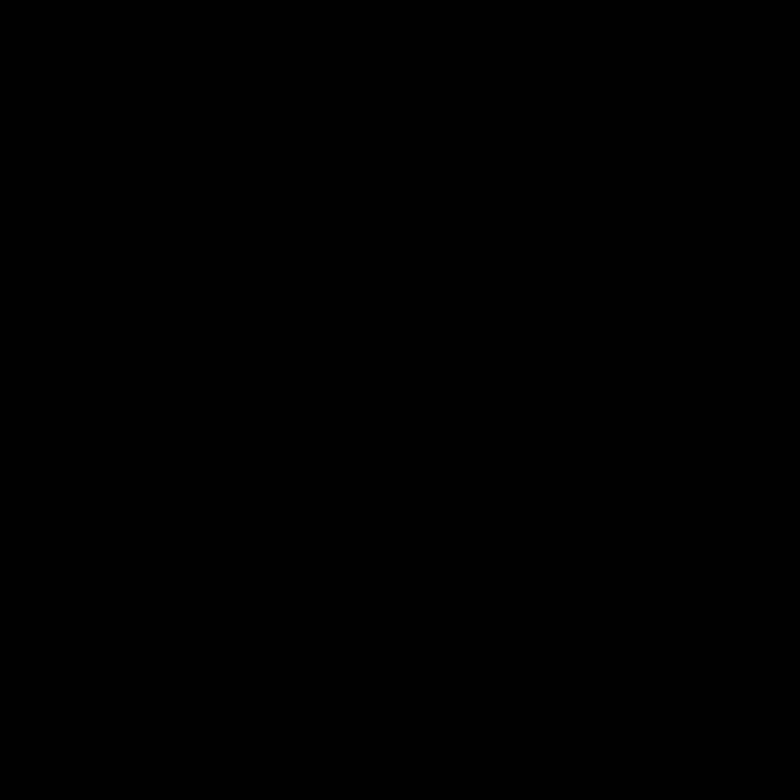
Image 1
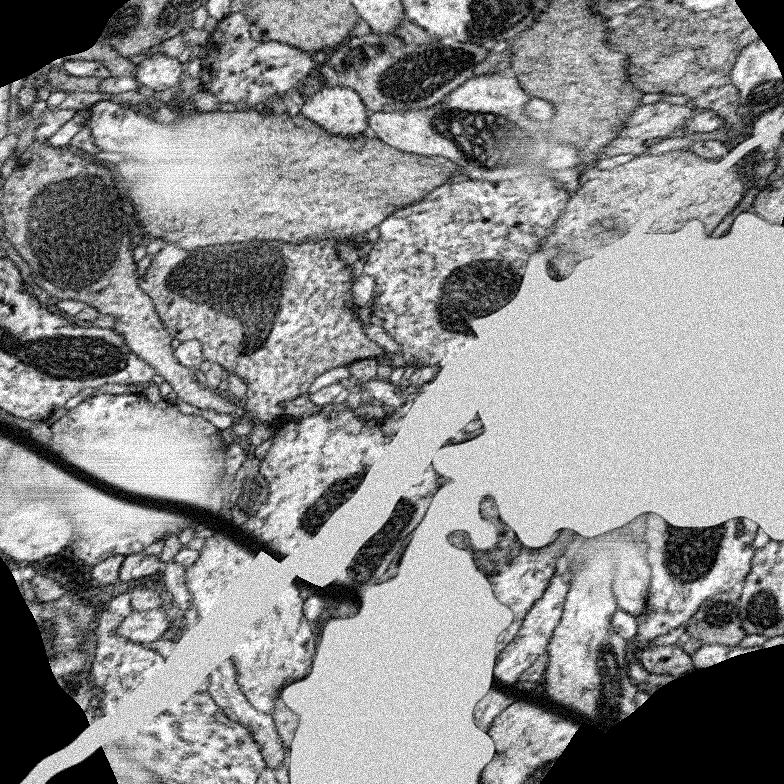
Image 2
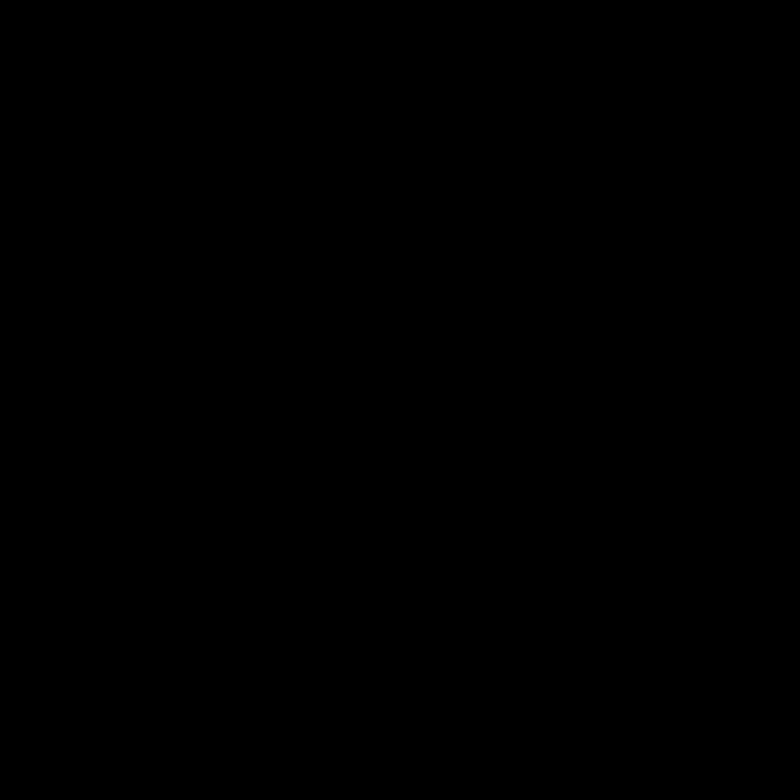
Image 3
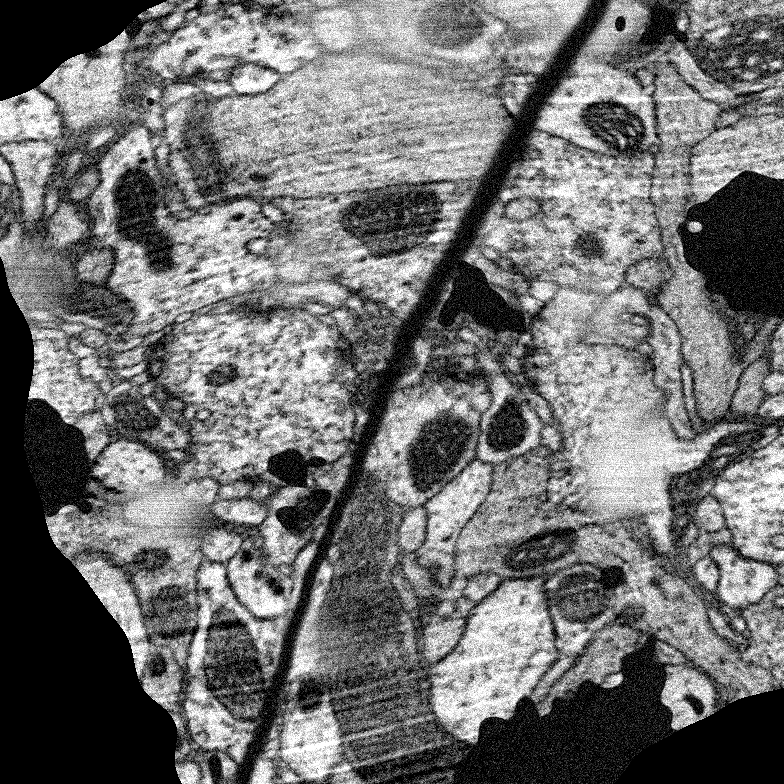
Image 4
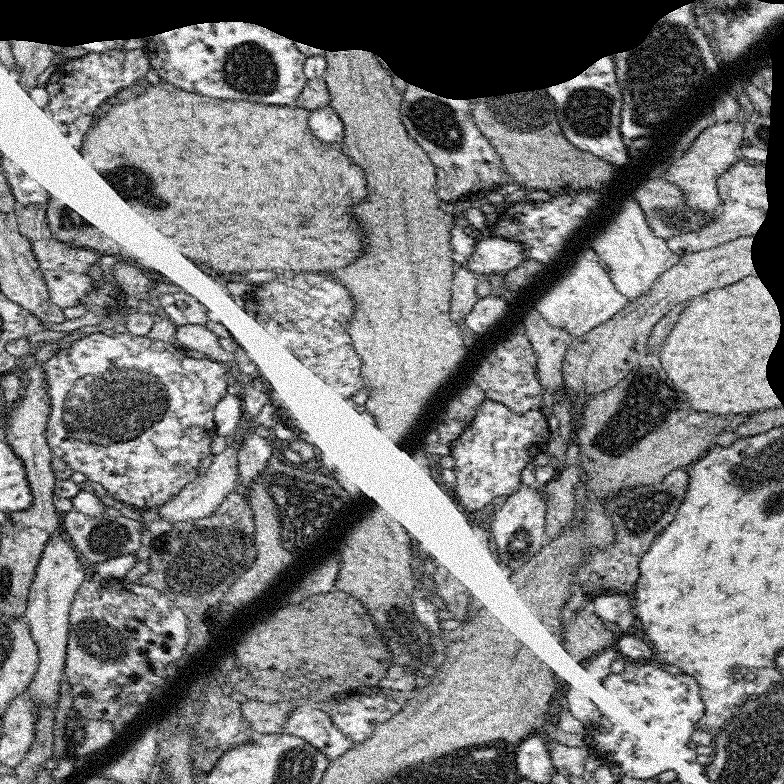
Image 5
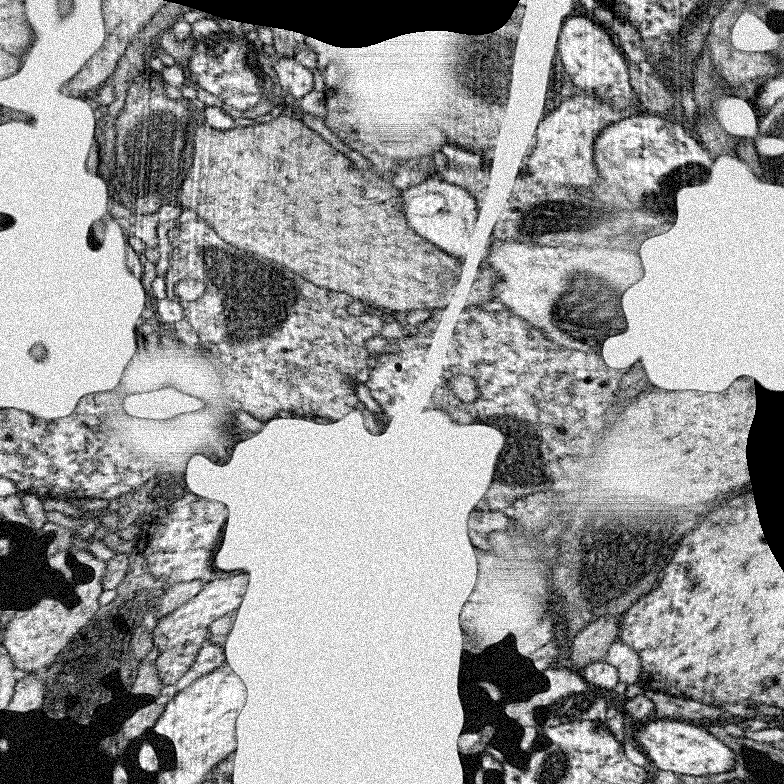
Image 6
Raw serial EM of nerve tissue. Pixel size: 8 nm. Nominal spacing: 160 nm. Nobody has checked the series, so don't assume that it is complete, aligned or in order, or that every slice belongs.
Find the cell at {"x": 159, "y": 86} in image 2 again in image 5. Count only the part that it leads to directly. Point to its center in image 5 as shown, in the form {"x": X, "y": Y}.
{"x": 325, "y": 125}

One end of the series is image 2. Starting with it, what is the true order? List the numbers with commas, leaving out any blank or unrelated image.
2, 6, 4, 5

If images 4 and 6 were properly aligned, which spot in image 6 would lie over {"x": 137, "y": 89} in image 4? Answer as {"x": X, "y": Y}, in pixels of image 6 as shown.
{"x": 121, "y": 64}

